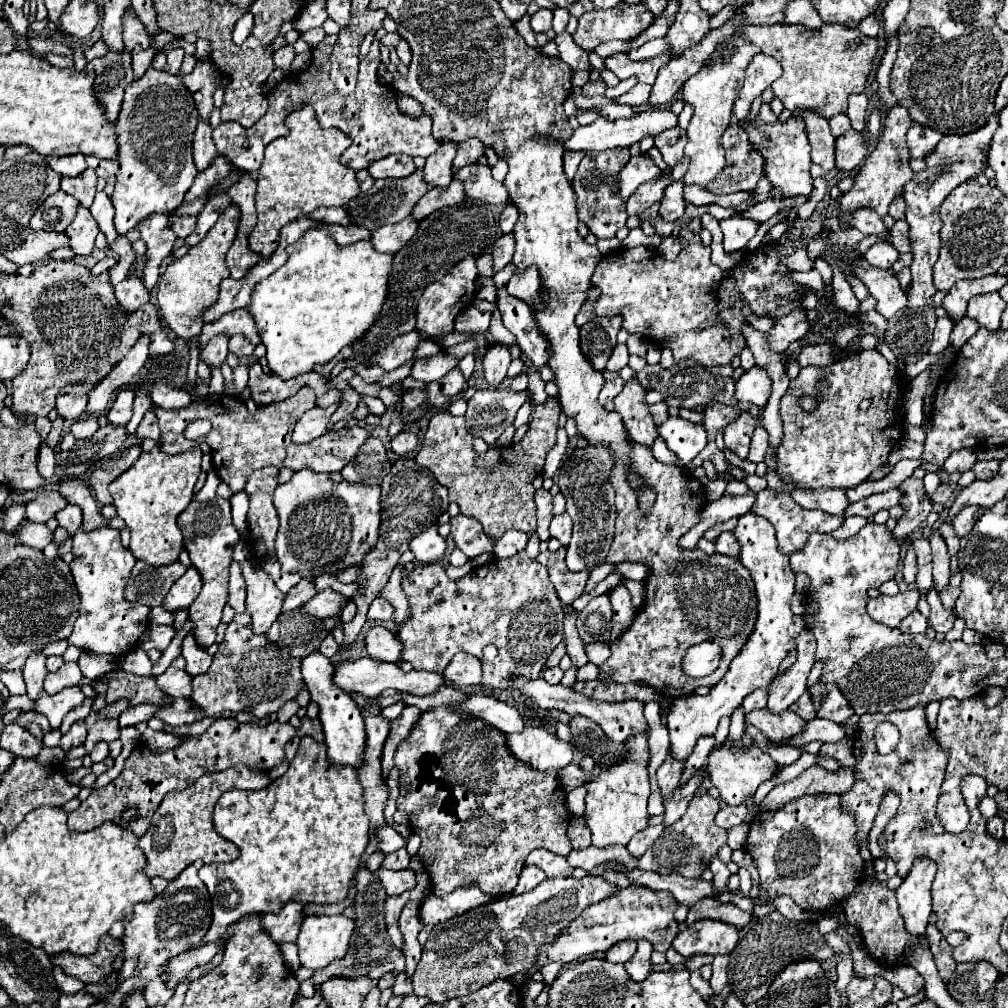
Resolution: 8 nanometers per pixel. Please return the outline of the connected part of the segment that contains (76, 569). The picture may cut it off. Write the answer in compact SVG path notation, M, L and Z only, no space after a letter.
M98 527L86 533L78 529L72 535L72 553L74 561L70 563L72 577L80 595L80 613L74 623L74 631L68 637L68 643L104 655L122 655L130 653L138 645L138 637L148 627L150 609L138 603L128 603L124 599L124 583L136 563L134 555L122 547L120 533L112 527Z

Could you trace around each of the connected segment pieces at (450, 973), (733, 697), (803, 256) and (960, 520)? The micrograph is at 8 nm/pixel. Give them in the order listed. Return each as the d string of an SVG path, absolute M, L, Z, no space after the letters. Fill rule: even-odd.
M586 875L584 879L554 877L544 879L528 893L508 895L468 911L464 917L460 915L460 919L436 925L412 977L414 993L434 1003L444 1003L454 997L470 995L498 979L510 979L516 973L530 971L538 961L540 947L554 943L584 907L610 897L614 891L616 887L600 875Z
M752 513L740 515L732 533L740 543L740 561L746 569L750 569L752 581L756 585L758 619L740 655L732 661L728 673L710 689L706 697L692 693L672 703L668 713L670 751L680 761L684 761L692 753L692 747L696 745L698 737L714 735L718 721L724 715L730 715L748 693L756 689L766 689L772 683L772 679L778 675L780 663L796 649L796 637L804 629L802 617L790 611L790 599L794 595L794 571L790 569L788 557L778 551L776 531L768 523L768 519Z
M796 249L796 253L790 259L784 259L792 271L810 271L814 269L814 261L808 257L806 249Z
M964 507L952 521L952 527L956 531L958 537L964 537L970 533L970 529L974 527L974 515L976 515L978 507Z

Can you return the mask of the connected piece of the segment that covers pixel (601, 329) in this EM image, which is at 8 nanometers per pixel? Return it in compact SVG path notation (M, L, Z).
M598 317L592 323L580 327L580 349L596 371L606 369L606 361L616 347L616 335L620 331L622 317Z

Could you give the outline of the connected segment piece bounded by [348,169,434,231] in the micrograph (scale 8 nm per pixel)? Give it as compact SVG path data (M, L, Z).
M420 169L404 179L376 179L372 191L360 193L356 199L352 199L352 203L348 205L348 211L358 225L364 225L366 229L376 231L384 225L392 225L392 223L398 223L400 219L408 217L412 213L414 205L420 201L420 197L424 197L432 187L434 185L424 181L424 173Z

